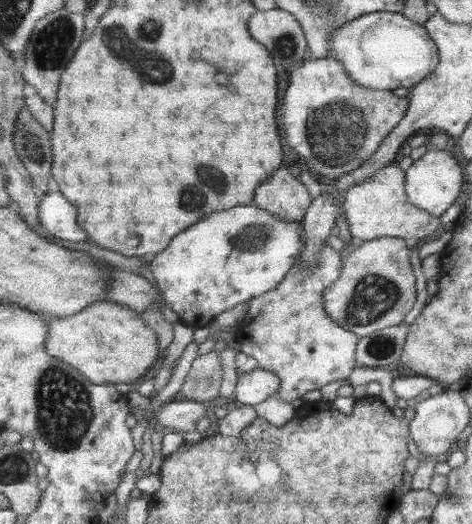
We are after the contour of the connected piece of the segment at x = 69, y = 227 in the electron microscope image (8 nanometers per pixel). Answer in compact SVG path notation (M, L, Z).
M49 191L46 195L40 197L40 224L48 230L54 237L71 242L89 241L88 234L84 228L80 228L76 217L78 211L76 207L62 197L62 193Z

